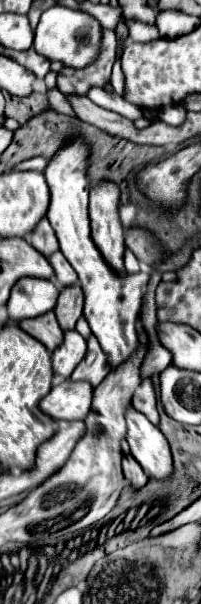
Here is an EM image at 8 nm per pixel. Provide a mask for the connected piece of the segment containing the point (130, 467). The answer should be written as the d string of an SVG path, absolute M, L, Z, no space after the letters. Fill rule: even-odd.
M124 455L124 459L122 459L122 471L124 471L124 477L126 477L126 481L130 483L132 489L140 489L148 481L148 475L142 471L142 467L130 455Z

